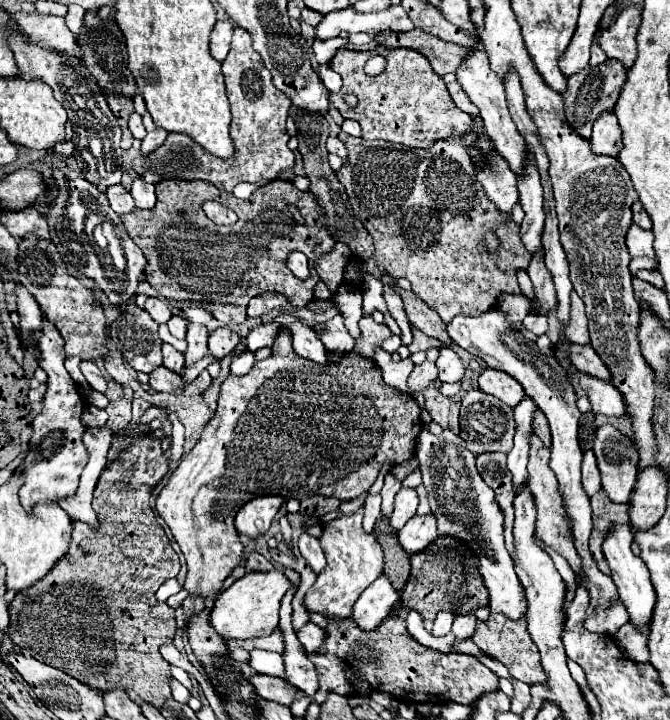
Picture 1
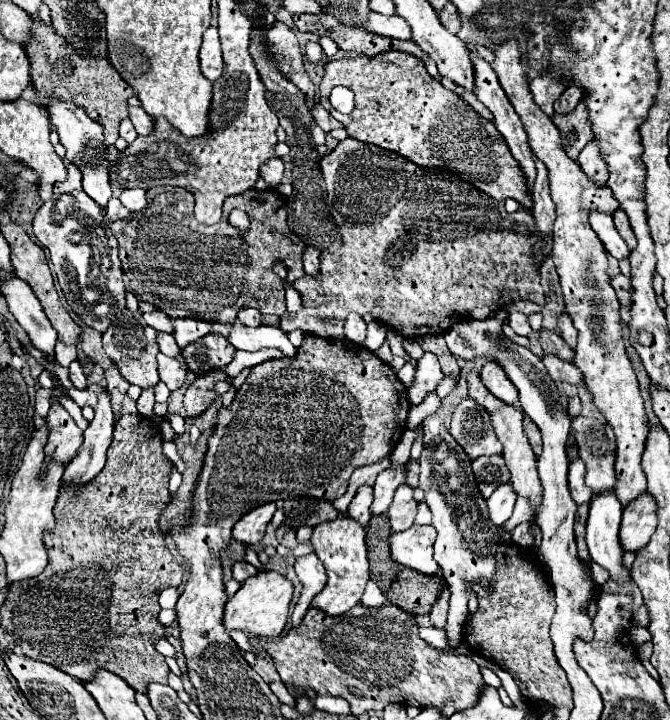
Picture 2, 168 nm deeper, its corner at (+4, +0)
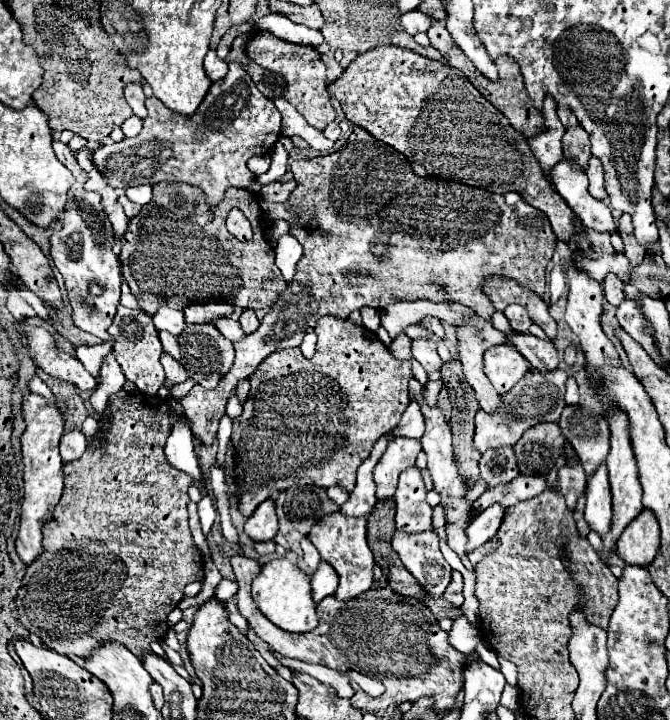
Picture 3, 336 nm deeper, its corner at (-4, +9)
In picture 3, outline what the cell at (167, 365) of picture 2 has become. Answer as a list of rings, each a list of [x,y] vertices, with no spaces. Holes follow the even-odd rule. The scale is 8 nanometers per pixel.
[[[163,354],[163,356],[161,356],[161,364],[163,364],[163,368],[165,368],[167,382],[171,382],[171,384],[179,384],[179,382],[185,382],[185,380],[189,378],[189,374],[187,374],[185,368],[181,366],[181,362],[177,362],[173,356]]]

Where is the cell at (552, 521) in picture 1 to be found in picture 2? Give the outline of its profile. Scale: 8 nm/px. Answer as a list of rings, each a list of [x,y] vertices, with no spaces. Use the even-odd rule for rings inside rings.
[[[471,369],[467,373],[467,385],[469,385],[469,397],[479,403],[485,411],[489,411],[489,419],[493,423],[493,429],[495,429],[495,435],[497,439],[503,443],[503,459],[511,471],[511,483],[513,483],[513,489],[517,491],[517,495],[521,497],[527,497],[533,505],[533,511],[537,511],[537,503],[541,503],[541,479],[537,475],[537,459],[533,455],[533,449],[523,433],[523,413],[507,403],[501,403],[497,397],[489,395],[489,391],[485,389],[485,385],[481,383],[479,379],[479,371],[477,369]]]

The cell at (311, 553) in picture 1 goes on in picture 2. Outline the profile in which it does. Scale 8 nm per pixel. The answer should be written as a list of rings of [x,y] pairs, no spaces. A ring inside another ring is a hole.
[[[315,553],[299,557],[295,563],[295,573],[303,585],[301,597],[293,609],[293,615],[291,615],[291,623],[297,627],[303,621],[307,609],[311,607],[313,597],[317,597],[317,593],[323,591],[323,587],[327,583],[327,575],[325,575],[323,563],[317,559]]]

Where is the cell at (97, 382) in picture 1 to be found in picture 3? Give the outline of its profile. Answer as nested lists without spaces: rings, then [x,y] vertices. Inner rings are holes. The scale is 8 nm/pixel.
[[[19,320],[19,328],[27,336],[27,346],[29,346],[29,356],[35,360],[39,368],[43,368],[47,374],[73,382],[81,390],[93,390],[95,388],[95,378],[85,370],[79,358],[59,352],[55,348],[53,336],[45,328],[29,328],[23,320]]]

